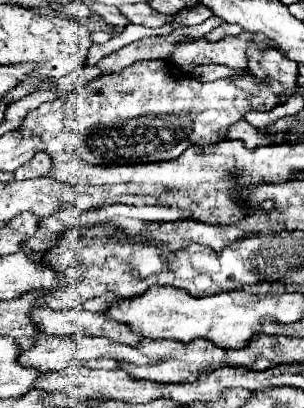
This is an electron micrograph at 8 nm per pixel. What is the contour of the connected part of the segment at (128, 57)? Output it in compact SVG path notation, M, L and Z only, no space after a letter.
M211 16L209 20L205 20L199 26L183 26L173 30L167 36L155 36L155 38L145 38L145 40L137 40L127 44L125 48L117 50L100 60L96 65L102 72L109 74L120 72L121 68L131 66L139 60L165 60L173 54L175 46L181 44L187 38L203 38L207 32L211 32L213 28L221 26L223 20L217 16Z

